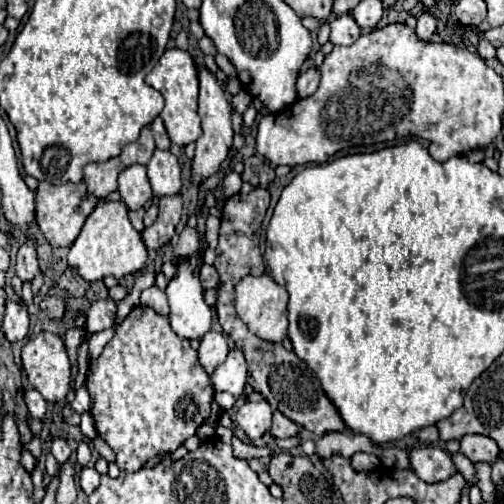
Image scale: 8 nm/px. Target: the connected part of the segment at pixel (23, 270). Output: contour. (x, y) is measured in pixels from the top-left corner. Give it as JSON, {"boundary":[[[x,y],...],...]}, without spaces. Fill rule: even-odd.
{"boundary":[[[23,245],[17,253],[17,275],[23,283],[31,283],[37,273],[39,273],[39,265],[37,265],[35,247]]]}

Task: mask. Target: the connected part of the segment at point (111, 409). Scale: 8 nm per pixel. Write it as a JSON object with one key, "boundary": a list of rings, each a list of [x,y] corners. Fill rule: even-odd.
{"boundary":[[[137,305],[115,329],[113,339],[93,363],[87,389],[93,401],[91,415],[95,419],[97,433],[113,449],[119,469],[131,473],[139,471],[149,459],[175,451],[187,437],[195,435],[197,427],[207,419],[211,407],[211,383],[197,359],[197,351],[187,339],[181,339],[173,333],[163,315],[157,315],[153,309],[143,305]]]}

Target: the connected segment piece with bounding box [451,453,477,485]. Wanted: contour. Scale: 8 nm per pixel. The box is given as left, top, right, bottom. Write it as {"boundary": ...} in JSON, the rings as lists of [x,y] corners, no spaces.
{"boundary":[[[451,453],[451,459],[453,459],[455,467],[465,475],[465,479],[467,479],[471,485],[475,485],[477,481],[475,481],[475,467],[473,467],[473,463],[471,463],[463,453]]]}

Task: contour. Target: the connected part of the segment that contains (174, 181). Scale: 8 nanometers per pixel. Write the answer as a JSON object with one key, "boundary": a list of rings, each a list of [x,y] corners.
{"boundary":[[[155,149],[147,163],[147,175],[157,197],[175,195],[181,191],[181,169],[177,157],[171,151]]]}

